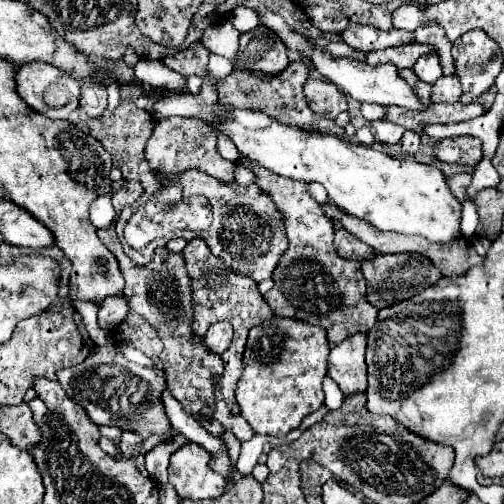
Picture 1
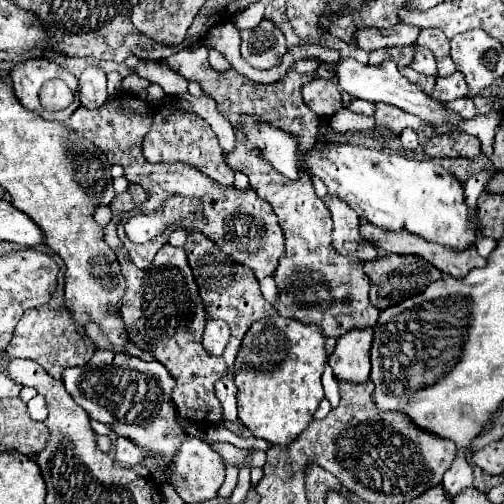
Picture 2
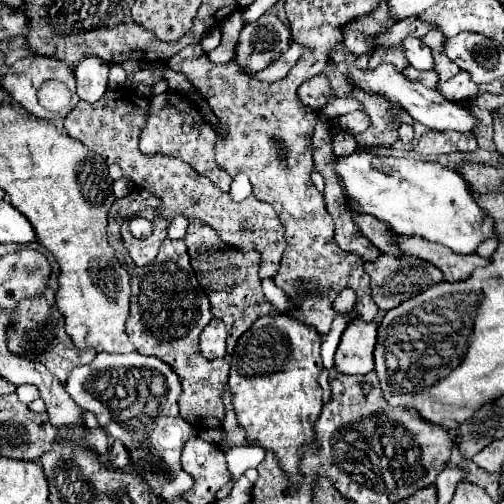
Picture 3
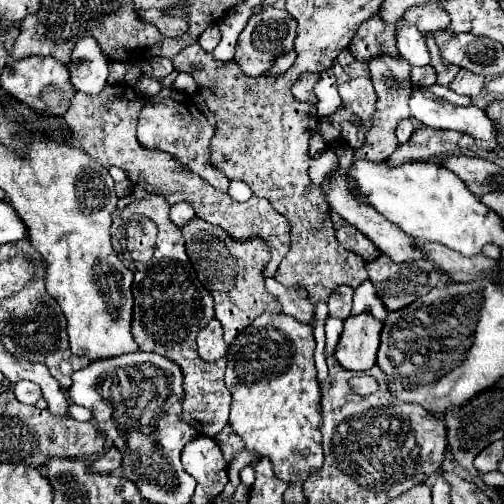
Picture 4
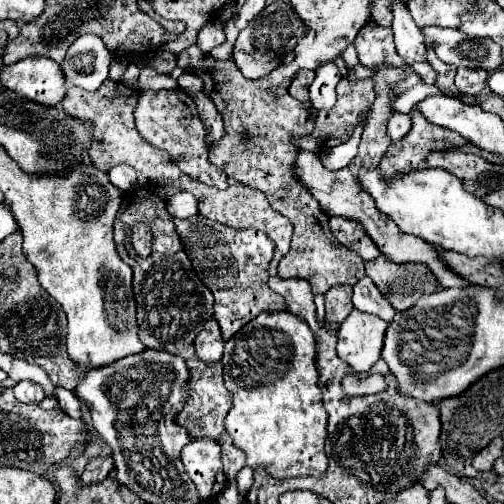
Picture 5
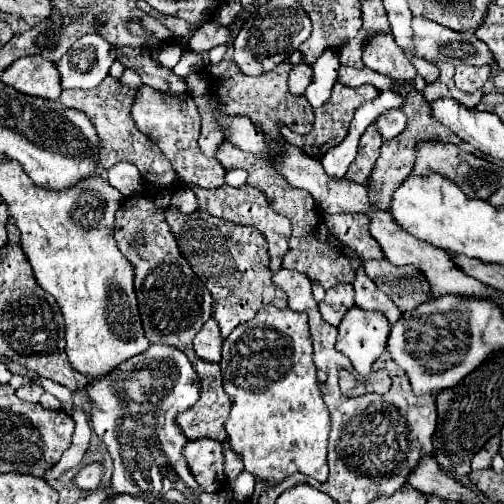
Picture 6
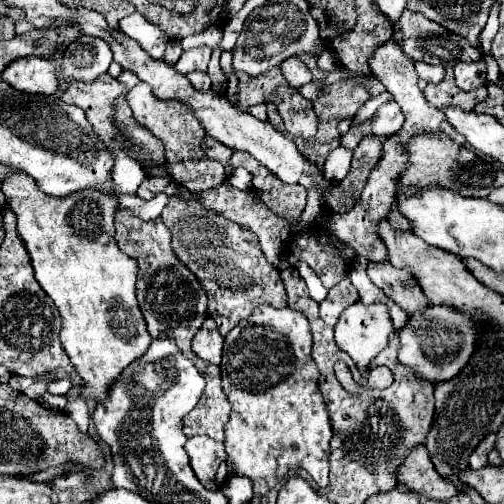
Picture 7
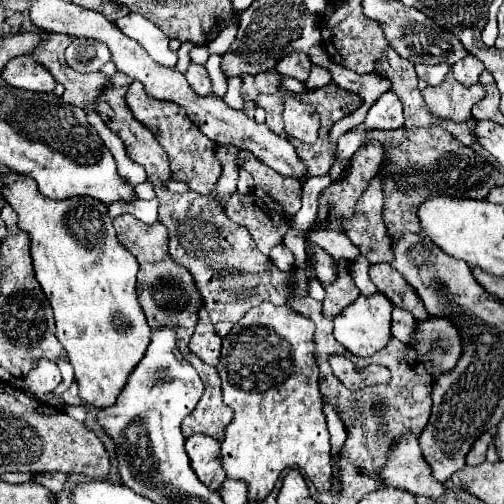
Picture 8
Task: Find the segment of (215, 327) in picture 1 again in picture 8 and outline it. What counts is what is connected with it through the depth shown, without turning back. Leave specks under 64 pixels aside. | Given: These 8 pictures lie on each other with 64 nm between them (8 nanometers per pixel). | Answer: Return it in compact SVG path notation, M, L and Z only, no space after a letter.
M202 308L196 332L190 340L190 352L194 352L202 362L216 366L220 358L220 348L222 348L222 340L212 328L212 322L208 320L208 312Z

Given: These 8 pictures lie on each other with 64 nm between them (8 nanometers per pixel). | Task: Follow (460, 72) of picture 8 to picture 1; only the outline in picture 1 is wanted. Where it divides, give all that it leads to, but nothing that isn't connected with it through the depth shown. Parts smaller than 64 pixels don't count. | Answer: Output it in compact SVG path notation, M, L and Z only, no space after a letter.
M456 74L442 76L432 86L432 102L458 102L460 98L460 80Z

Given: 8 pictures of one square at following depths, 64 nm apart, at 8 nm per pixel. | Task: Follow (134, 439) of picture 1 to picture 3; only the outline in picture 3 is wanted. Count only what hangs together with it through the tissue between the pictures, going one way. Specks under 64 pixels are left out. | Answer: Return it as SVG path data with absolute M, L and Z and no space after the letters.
M116 440L116 442L112 444L110 464L112 464L114 468L126 468L128 464L132 464L132 460L128 460L128 452L126 452L124 444L120 444L120 440Z

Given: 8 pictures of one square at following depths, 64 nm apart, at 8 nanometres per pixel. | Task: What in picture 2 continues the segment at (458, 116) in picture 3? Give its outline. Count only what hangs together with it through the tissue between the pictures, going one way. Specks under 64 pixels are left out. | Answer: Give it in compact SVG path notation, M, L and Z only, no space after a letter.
M342 58L340 62L336 62L332 66L334 76L338 78L338 86L340 90L348 92L352 98L360 98L360 100L368 100L368 102L384 102L384 104L392 104L402 108L408 114L420 116L422 120L428 120L430 126L442 126L442 124L460 124L462 120L454 116L454 112L446 110L442 102L432 100L428 94L424 94L416 84L408 82L396 68L396 64L392 60L380 64L380 66L370 66L370 64L360 64L354 58Z

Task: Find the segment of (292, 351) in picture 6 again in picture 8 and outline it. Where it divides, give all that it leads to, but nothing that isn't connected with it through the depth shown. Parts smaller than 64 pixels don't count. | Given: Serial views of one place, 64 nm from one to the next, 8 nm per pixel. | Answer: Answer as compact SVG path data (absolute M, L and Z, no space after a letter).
M262 302L252 308L222 340L222 356L216 368L222 378L224 402L234 410L234 418L226 426L226 438L222 440L222 466L228 478L248 482L250 500L264 500L274 490L281 472L288 468L300 468L306 472L318 492L328 492L330 488L330 434L322 394L318 390L318 366L312 336L312 320L300 316L290 306L278 308L270 302Z

